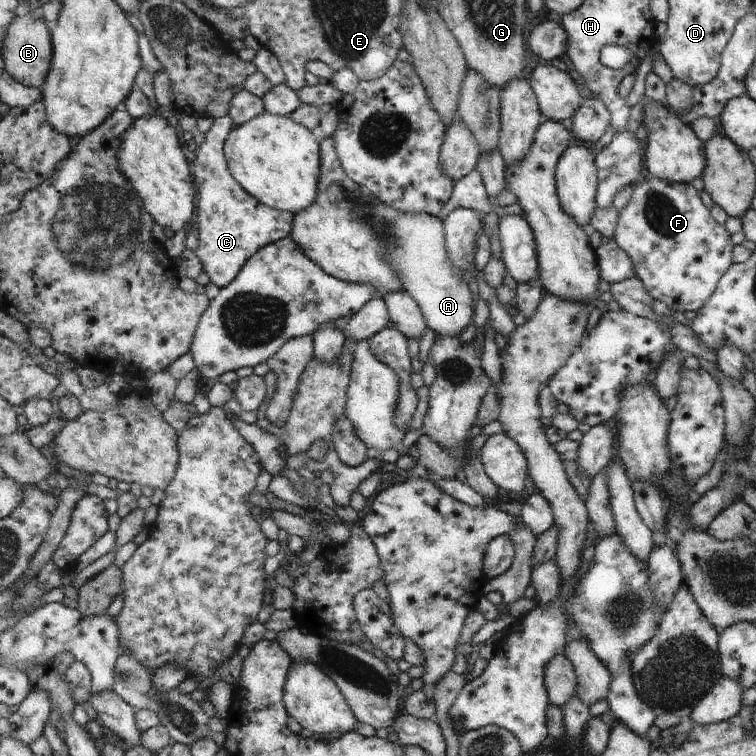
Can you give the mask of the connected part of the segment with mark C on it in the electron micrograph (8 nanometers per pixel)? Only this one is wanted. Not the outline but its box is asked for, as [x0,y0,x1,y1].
[194,115,294,289]

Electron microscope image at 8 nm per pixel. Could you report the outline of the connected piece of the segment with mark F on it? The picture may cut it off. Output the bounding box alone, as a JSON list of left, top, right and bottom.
[614,168,733,315]

